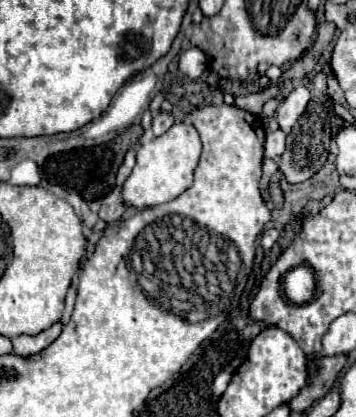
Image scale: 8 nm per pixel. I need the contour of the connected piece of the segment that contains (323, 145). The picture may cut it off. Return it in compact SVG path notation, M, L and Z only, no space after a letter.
M317 73L311 81L311 101L307 105L307 111L303 113L301 121L297 121L293 131L287 135L287 149L277 159L279 171L289 183L303 183L311 179L327 161L331 143L331 129L329 129L331 117L333 117L333 99L327 95L327 76L325 73Z

